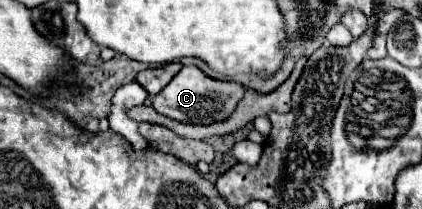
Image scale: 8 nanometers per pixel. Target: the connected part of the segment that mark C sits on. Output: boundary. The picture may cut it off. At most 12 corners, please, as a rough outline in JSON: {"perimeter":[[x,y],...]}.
{"perimeter":[[196,65],[152,97],[180,123],[228,119],[246,89]]}

